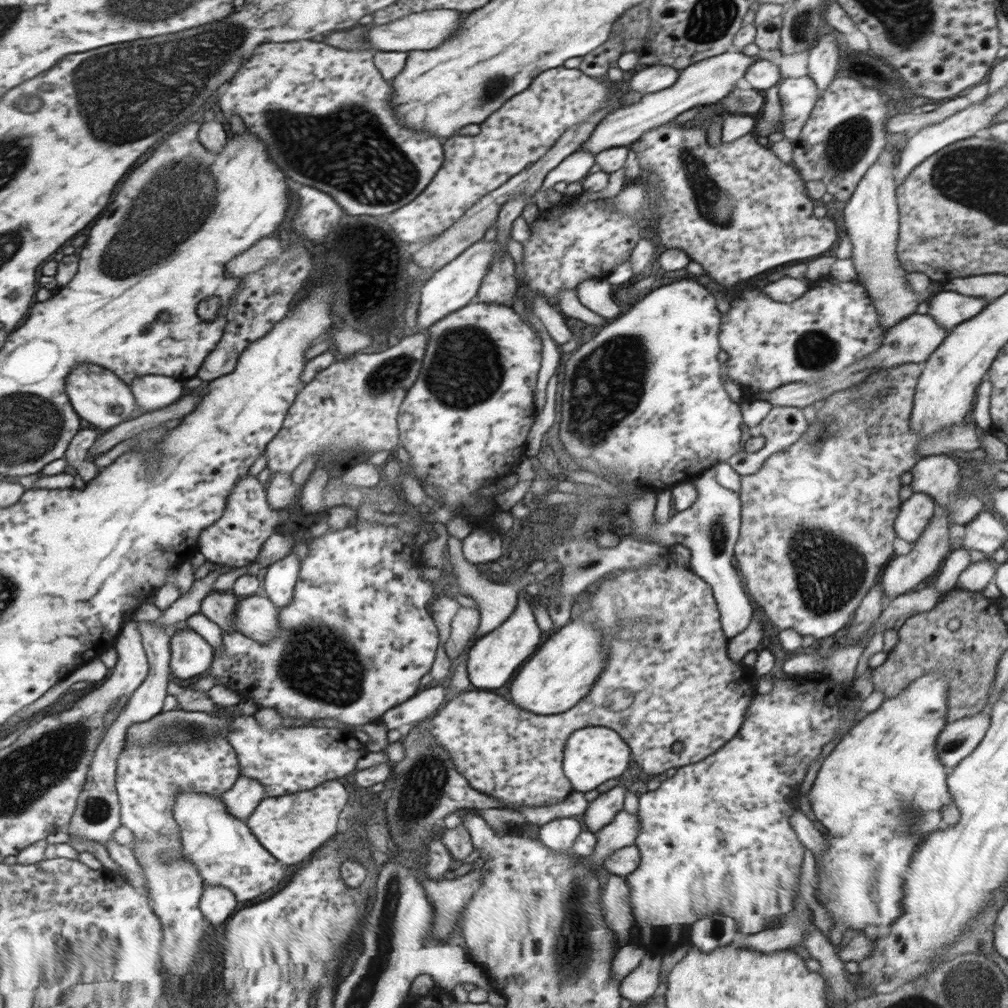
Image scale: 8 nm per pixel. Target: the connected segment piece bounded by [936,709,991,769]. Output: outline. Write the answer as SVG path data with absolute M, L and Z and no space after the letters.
M984 709L974 716L947 723L936 741L936 752L943 765L949 769L966 758L980 744L990 723L991 715Z

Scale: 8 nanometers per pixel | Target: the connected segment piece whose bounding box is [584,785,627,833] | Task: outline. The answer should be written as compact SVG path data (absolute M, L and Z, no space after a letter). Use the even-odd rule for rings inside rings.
M624 785L615 786L608 792L600 793L586 808L584 824L588 831L598 833L604 826L612 823L616 814L624 808L627 788Z

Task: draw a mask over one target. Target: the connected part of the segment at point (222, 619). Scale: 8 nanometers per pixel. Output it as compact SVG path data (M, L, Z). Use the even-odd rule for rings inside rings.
M212 591L203 598L200 613L218 624L222 632L234 633L235 623L232 623L238 610L238 596L232 592Z

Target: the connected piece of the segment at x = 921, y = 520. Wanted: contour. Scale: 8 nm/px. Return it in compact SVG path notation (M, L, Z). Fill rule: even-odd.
M913 492L912 496L901 503L894 521L895 533L906 542L915 542L926 530L935 514L938 504L923 492Z

